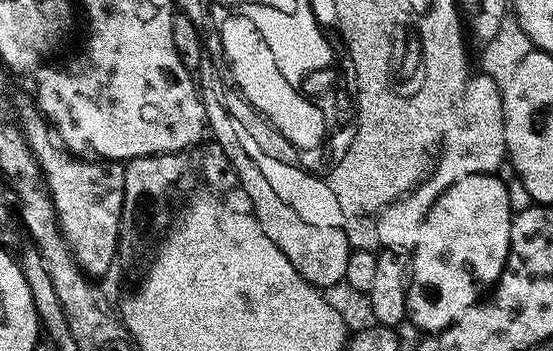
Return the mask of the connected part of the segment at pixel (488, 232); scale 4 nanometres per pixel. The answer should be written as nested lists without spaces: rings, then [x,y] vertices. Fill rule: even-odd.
[[[496,175],[467,177],[436,200],[410,261],[410,273],[414,280],[408,290],[408,315],[424,335],[444,333],[450,326],[461,321],[470,310],[499,282],[508,265],[508,252],[512,250],[512,223],[508,186]]]

